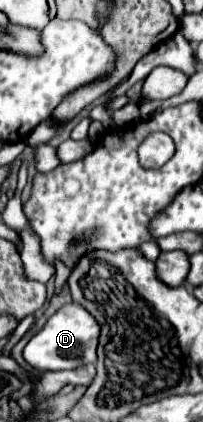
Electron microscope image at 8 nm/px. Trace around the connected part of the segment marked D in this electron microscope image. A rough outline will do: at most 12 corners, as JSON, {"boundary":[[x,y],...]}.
{"boundary":[[66,303],[32,337],[40,371],[96,363],[100,325]]}

